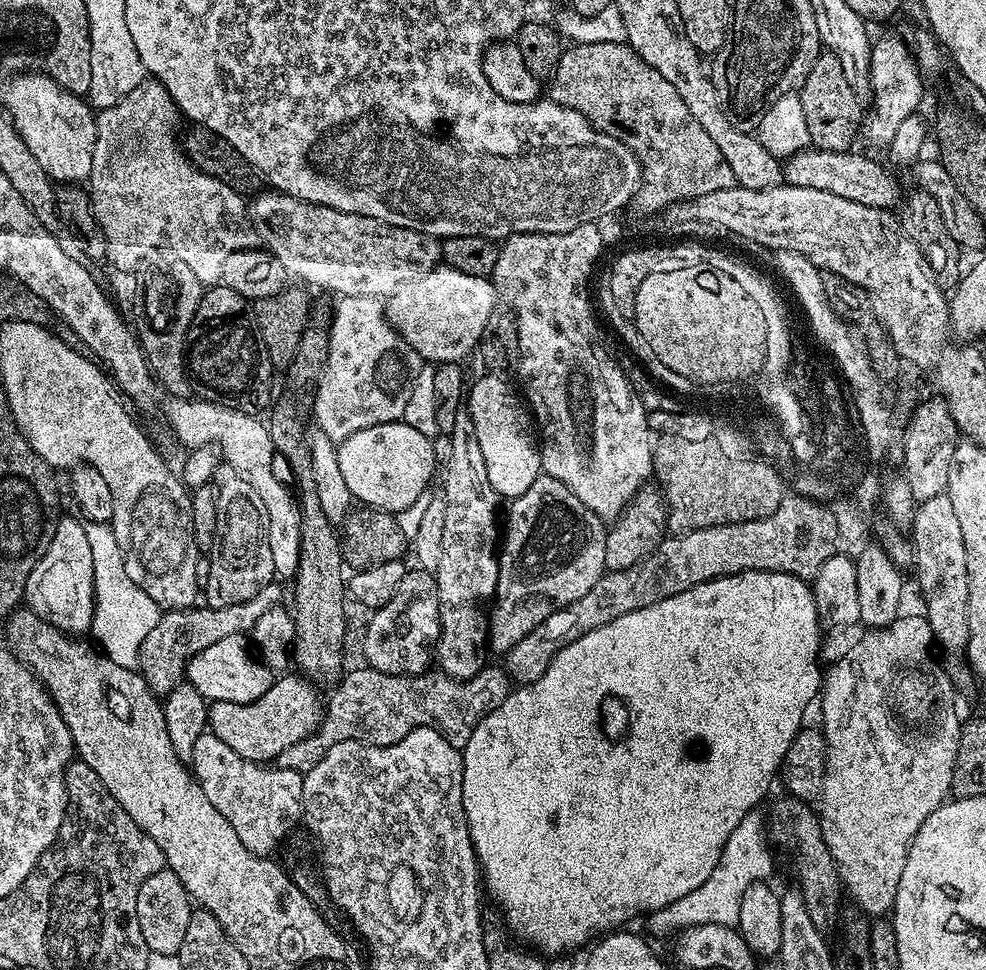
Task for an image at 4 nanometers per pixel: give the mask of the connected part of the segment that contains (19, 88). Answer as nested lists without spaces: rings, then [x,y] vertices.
[[[25,77],[16,81],[13,88],[4,92],[4,100],[12,109],[20,126],[20,134],[26,146],[30,146],[34,158],[42,170],[54,182],[80,184],[92,175],[94,142],[96,141],[96,112],[84,96],[72,99],[60,92],[56,85],[40,77]]]

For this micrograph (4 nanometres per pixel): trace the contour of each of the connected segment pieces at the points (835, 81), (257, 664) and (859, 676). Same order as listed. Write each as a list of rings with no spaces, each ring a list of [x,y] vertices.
[[[821,51],[814,62],[810,74],[806,74],[806,82],[799,88],[803,113],[806,114],[807,129],[811,147],[830,150],[831,152],[846,152],[853,147],[852,139],[858,136],[862,128],[862,112],[858,94],[846,82],[846,73],[842,70],[842,62],[834,53]]]
[[[243,635],[222,638],[222,642],[214,642],[206,646],[206,650],[194,654],[188,663],[186,680],[198,690],[198,694],[202,694],[202,698],[206,701],[245,704],[262,698],[262,694],[270,690],[274,682],[274,674],[250,647],[249,637]]]
[[[904,614],[890,626],[873,628],[863,634],[865,636],[861,640],[854,641],[829,668],[827,665],[822,676],[822,691],[818,696],[818,720],[822,725],[826,746],[831,753],[824,793],[824,828],[828,842],[832,845],[832,851],[842,865],[841,872],[844,872],[844,878],[848,881],[849,888],[852,888],[859,911],[869,918],[884,918],[895,909],[898,882],[902,882],[902,870],[906,866],[908,848],[912,845],[912,839],[918,834],[922,822],[926,822],[926,818],[930,818],[930,814],[934,814],[934,810],[945,803],[952,792],[954,758],[958,754],[962,716],[956,713],[958,689],[949,678],[943,663],[939,659],[936,661],[937,653],[934,651],[932,627],[928,625],[923,615]]]

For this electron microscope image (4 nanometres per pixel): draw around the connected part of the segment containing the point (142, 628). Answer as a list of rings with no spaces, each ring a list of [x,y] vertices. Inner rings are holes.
[[[84,524],[86,538],[90,542],[90,552],[94,554],[94,594],[96,605],[92,615],[91,635],[96,635],[95,643],[101,652],[105,652],[118,666],[139,669],[142,642],[150,635],[150,630],[158,626],[158,618],[162,614],[159,604],[146,594],[134,582],[130,582],[130,574],[126,574],[126,562],[122,558],[122,550],[118,546],[118,538],[114,538],[114,530],[108,524]]]

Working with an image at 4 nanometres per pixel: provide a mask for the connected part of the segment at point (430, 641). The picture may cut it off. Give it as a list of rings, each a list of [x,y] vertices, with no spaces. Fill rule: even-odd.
[[[413,567],[398,582],[398,590],[381,608],[371,613],[364,628],[364,660],[367,667],[399,676],[429,671],[440,637],[440,603],[436,577],[431,571]],[[429,663],[429,664],[428,664]]]

